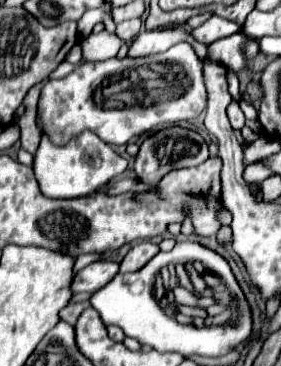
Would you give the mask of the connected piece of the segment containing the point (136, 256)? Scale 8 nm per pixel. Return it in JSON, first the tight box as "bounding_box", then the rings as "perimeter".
{"bounding_box":[120,240,160,274],"perimeter":[[[144,240],[144,242],[132,246],[130,252],[126,254],[126,258],[124,258],[122,264],[120,264],[120,272],[126,274],[126,272],[136,272],[136,270],[140,270],[140,268],[142,268],[144,264],[148,264],[158,252],[160,252],[160,248],[158,248],[154,242],[150,242],[150,240]]]}

